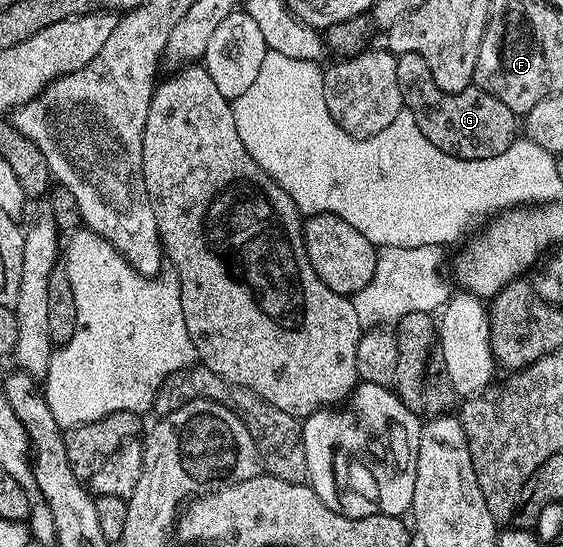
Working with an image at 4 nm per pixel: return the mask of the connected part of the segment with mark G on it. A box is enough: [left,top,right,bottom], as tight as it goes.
[397,54,519,160]

